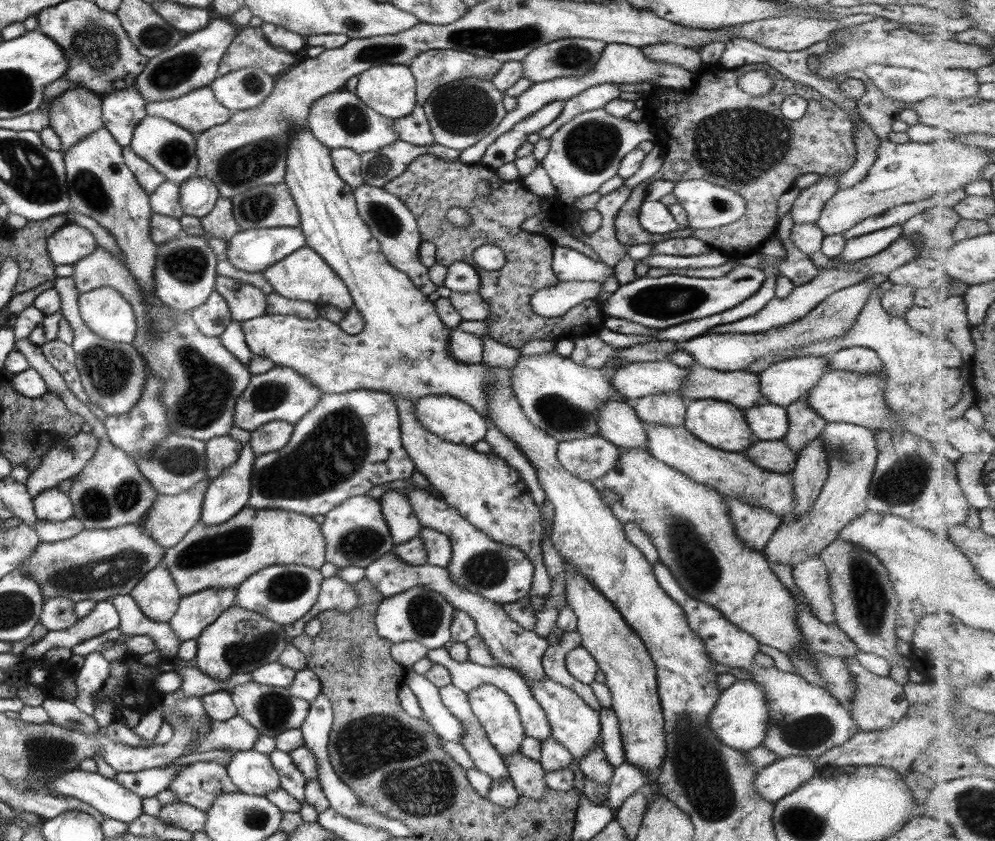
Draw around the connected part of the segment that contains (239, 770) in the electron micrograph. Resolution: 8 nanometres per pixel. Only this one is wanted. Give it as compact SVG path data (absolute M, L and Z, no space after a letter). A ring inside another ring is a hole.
M252 748L233 752L225 767L227 776L239 792L265 796L279 787L279 776L268 755L259 754Z

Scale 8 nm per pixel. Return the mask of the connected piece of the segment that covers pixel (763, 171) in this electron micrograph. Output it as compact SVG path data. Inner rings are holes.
M712 64L708 66L704 71L700 71L697 74L694 74L694 83L691 89L680 91L677 88L669 88L669 87L655 87L650 92L650 94L644 99L644 105L642 110L642 121L647 122L649 126L651 126L655 130L655 138L653 140L654 144L659 144L665 151L665 157L663 157L663 163L661 163L661 167L659 170L655 172L654 176L647 178L646 180L642 177L639 178L639 184L631 189L631 193L629 193L629 197L627 200L621 205L621 208L615 214L615 218L613 218L613 227L615 227L615 238L625 245L629 247L633 244L641 244L641 243L649 243L654 244L655 242L661 240L667 240L670 238L685 238L685 237L693 237L697 240L701 240L701 242L705 242L712 250L719 251L724 257L731 257L735 256L737 258L742 258L747 256L749 253L755 252L763 240L767 240L770 236L775 234L776 232L776 224L778 221L777 218L777 198L781 196L783 193L787 192L791 188L794 187L795 178L799 177L799 175L803 175L806 172L815 172L815 174L819 174L820 176L831 176L831 175L839 175L843 174L850 166L853 164L853 160L855 160L855 143L853 143L853 136L852 130L854 125L852 124L851 114L847 114L843 108L839 108L835 102L831 102L831 100L827 100L825 96L819 94L816 90L813 90L809 86L805 86L805 84L797 84L792 80L787 80L781 73L777 72L775 69L768 67L767 65L760 66L765 72L772 76L774 84L765 96L759 97L751 97L751 95L747 95L747 93L741 91L741 88L737 87L737 78L739 76L743 76L745 72L749 72L753 69L754 66L743 64L743 66L731 68L731 69L723 69L718 64ZM791 95L799 95L803 97L805 101L807 101L807 110L803 113L803 116L799 118L799 120L787 120L784 116L779 112L781 106L781 101L785 100L787 96ZM677 160L683 160L683 162L687 162L689 164L689 169L683 172L682 174L677 174L671 169L673 163ZM691 179L703 179L708 184L713 184L714 186L721 186L722 188L727 188L732 192L735 192L737 195L743 197L743 205L745 205L745 212L743 212L743 216L737 218L735 222L731 222L731 224L726 224L722 227L712 228L712 229L698 229L698 230L674 230L670 233L665 233L662 235L654 235L651 234L643 228L638 221L638 210L639 206L642 203L642 200L645 198L646 188L651 185L652 181L655 180L667 180L669 182L680 182L684 180L691 180Z

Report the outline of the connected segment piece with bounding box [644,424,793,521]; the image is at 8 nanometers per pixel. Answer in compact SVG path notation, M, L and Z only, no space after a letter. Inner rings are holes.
M644 424L648 454L667 467L674 468L689 479L715 489L721 496L735 495L737 499L767 509L780 520L788 519L793 507L790 473L769 472L756 468L743 454L724 452L707 447L682 426Z

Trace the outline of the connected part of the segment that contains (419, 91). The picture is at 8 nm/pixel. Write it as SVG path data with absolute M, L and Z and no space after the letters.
M427 50L411 59L409 70L415 83L415 102L420 107L431 91L438 86L463 78L479 78L479 80L491 81L495 72L501 68L502 62L493 58L474 56L467 52L457 50Z

